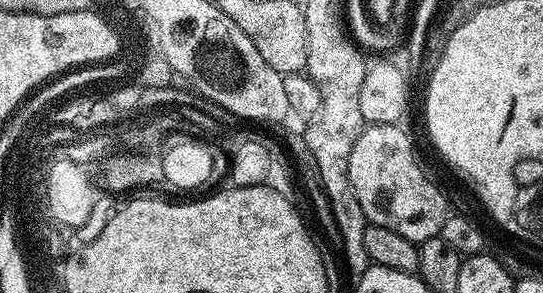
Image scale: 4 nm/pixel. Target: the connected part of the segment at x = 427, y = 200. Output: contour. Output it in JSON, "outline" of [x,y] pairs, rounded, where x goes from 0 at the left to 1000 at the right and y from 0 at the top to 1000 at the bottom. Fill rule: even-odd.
{"outline":[[[674,423],[654,502],[646,502],[643,608],[678,765],[713,775],[742,816],[773,829],[810,799],[831,713],[803,625],[775,580],[761,481],[738,437],[737,423]]]}

